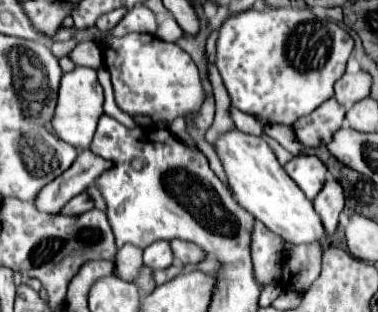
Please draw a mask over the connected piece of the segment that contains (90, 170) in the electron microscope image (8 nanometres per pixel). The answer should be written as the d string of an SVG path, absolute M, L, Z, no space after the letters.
M89 149L79 153L77 161L57 179L53 179L41 193L37 195L37 209L45 213L59 213L67 201L71 201L75 195L87 191L97 177L105 171L105 159L91 153Z

